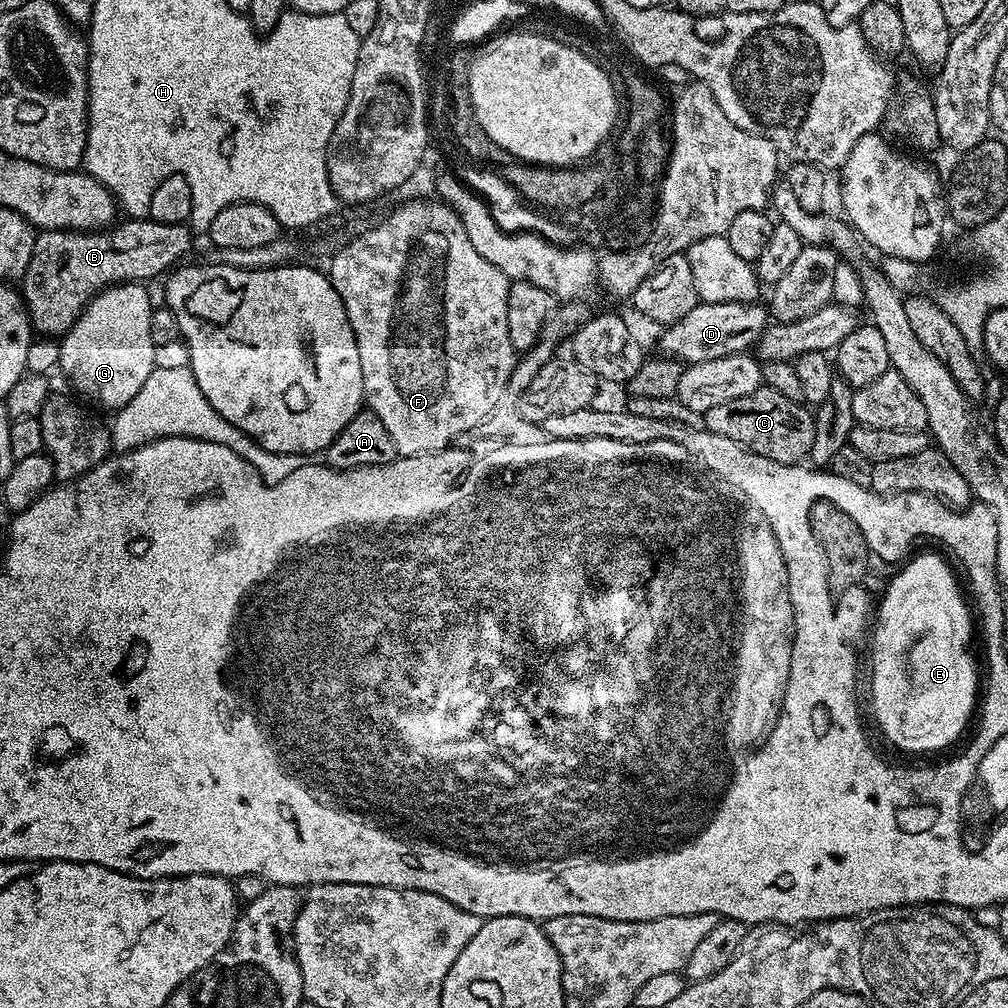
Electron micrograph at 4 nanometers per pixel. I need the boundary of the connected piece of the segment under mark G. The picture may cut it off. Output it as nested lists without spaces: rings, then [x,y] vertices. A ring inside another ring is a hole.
[[[143,283],[113,284],[98,293],[84,307],[84,313],[74,322],[72,329],[64,333],[60,340],[59,371],[85,396],[104,408],[115,410],[126,406],[138,390],[146,383],[146,378],[156,369],[156,344],[150,338],[150,318],[154,311],[154,303],[148,297]]]

